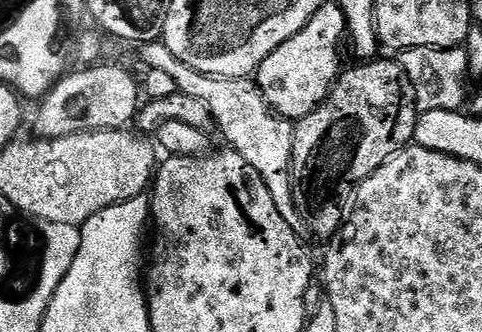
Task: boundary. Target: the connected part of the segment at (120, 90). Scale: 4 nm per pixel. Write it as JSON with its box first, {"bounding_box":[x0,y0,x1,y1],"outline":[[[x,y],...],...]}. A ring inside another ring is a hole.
{"bounding_box":[38,63,140,138],"outline":[[[95,63],[93,66],[79,67],[79,72],[71,71],[41,97],[38,108],[38,132],[42,138],[71,136],[77,132],[99,132],[105,128],[125,128],[137,117],[140,111],[140,84],[126,68],[118,64]]]}

